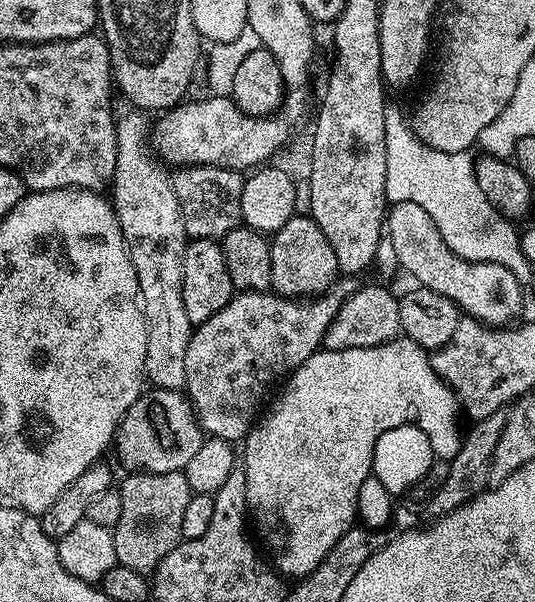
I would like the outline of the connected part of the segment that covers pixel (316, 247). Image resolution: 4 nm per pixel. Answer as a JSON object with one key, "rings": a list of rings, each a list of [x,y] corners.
{"rings":[[[296,213],[280,229],[274,232],[270,242],[271,290],[289,297],[319,297],[336,282],[341,274],[334,248],[326,241],[326,233],[318,229],[311,214]]]}

